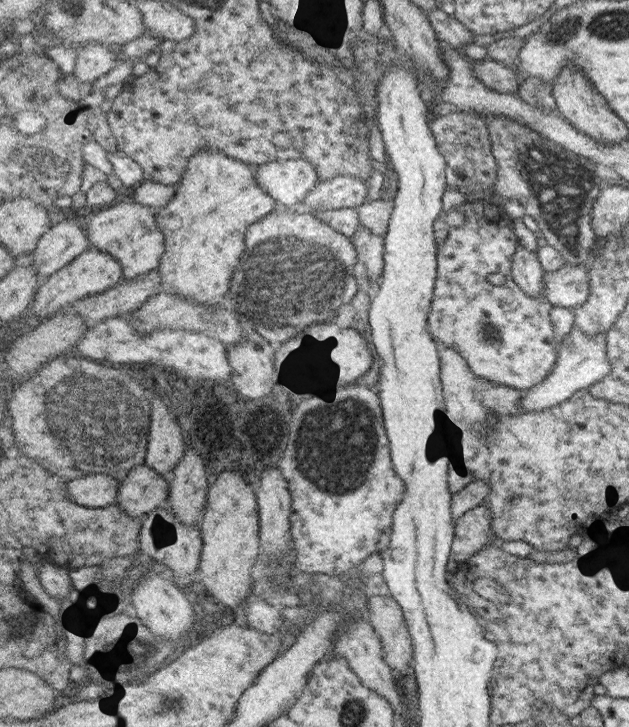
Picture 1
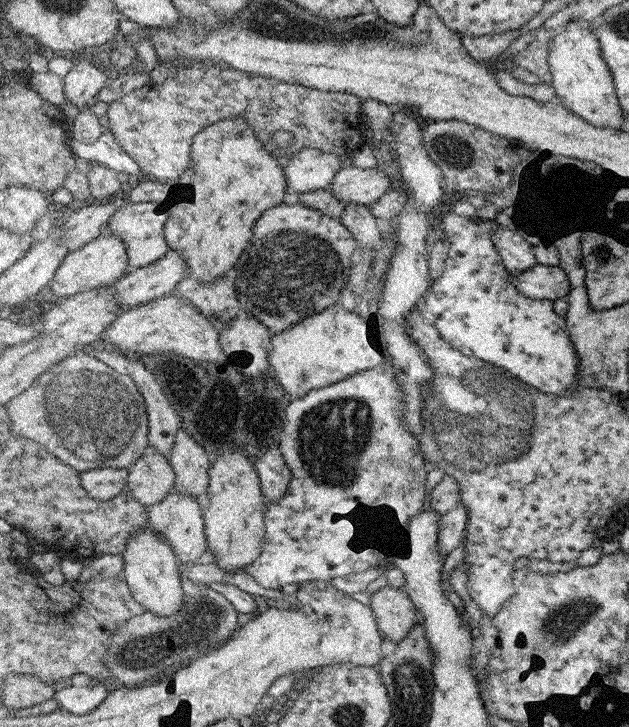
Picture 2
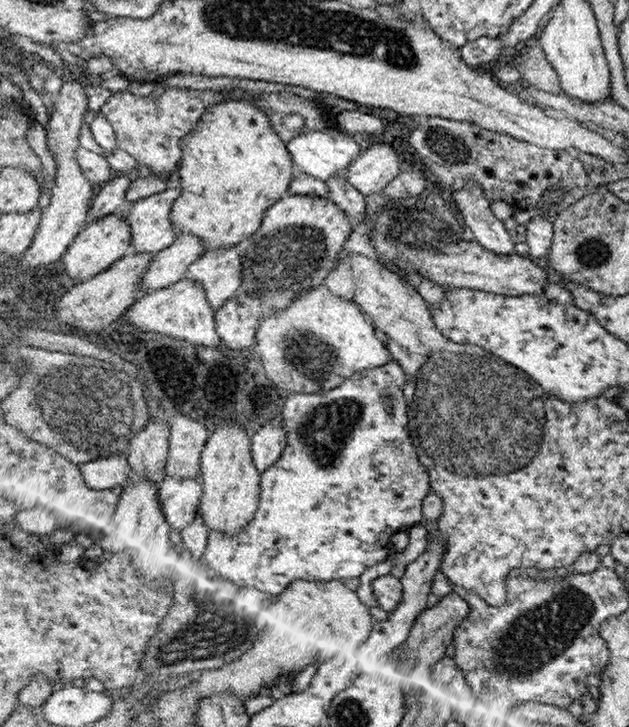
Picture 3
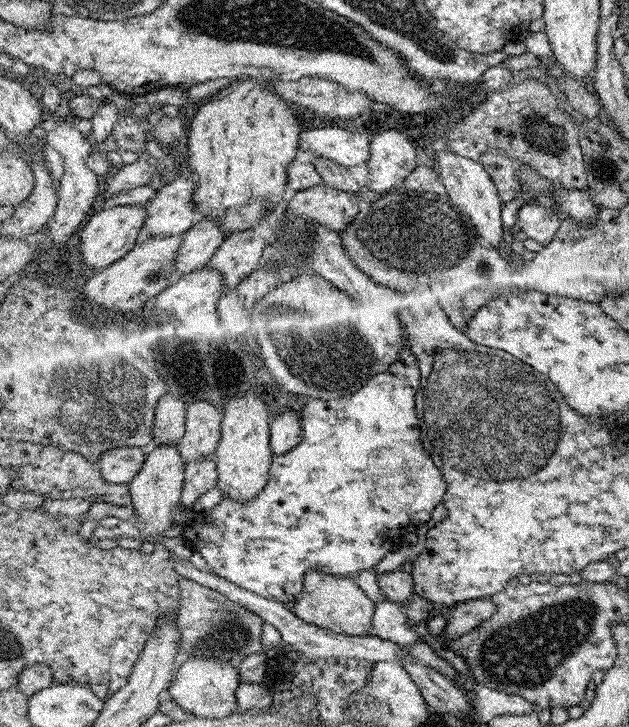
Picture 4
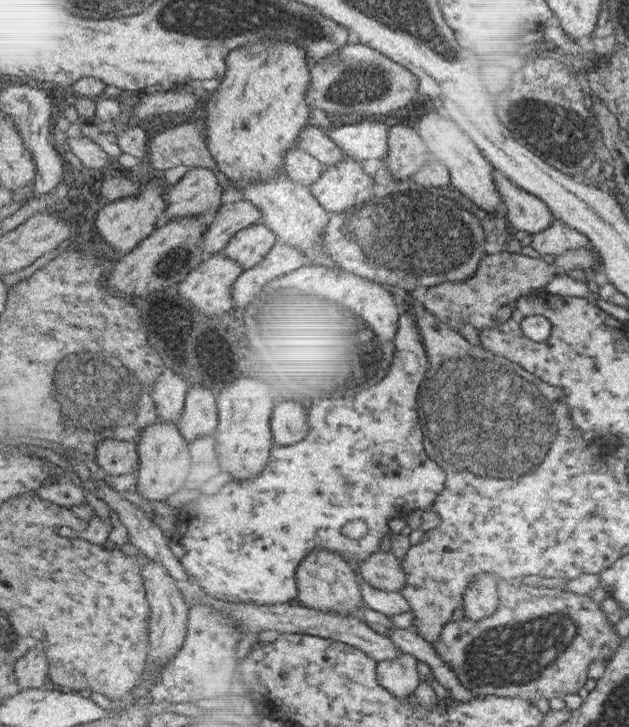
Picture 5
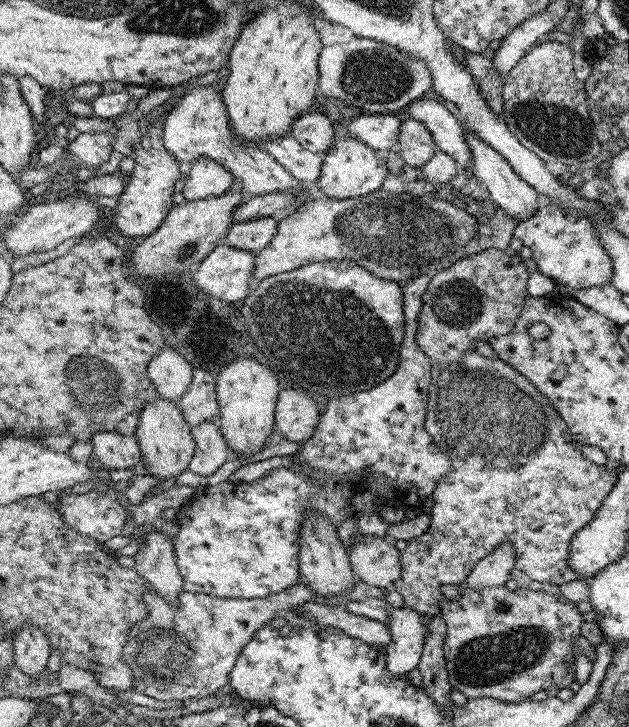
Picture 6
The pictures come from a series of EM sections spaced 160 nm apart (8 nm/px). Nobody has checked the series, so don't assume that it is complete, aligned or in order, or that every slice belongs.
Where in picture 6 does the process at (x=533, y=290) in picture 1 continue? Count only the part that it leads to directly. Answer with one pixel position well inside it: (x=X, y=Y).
(x=448, y=133)

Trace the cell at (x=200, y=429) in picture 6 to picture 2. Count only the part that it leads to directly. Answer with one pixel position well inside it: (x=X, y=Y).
(x=178, y=519)

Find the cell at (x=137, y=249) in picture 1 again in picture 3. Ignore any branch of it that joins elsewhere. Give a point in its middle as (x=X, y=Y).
(x=153, y=231)

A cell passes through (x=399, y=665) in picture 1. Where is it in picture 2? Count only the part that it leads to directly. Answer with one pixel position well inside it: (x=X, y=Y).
(x=397, y=616)

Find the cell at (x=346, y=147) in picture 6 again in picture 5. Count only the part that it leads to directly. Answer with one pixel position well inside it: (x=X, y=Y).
(x=348, y=184)

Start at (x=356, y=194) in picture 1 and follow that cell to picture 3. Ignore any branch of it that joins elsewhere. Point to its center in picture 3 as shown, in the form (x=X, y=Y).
(x=374, y=168)

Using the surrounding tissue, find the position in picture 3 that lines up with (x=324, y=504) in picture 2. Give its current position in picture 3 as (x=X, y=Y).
(x=318, y=502)

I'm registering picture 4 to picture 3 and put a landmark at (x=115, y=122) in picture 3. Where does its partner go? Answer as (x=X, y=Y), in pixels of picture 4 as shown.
(x=116, y=125)

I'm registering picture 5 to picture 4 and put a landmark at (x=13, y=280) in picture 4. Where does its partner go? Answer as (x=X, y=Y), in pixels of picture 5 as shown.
(x=18, y=279)

